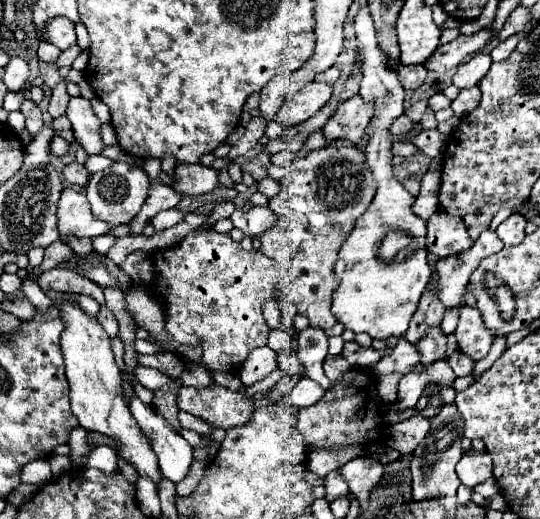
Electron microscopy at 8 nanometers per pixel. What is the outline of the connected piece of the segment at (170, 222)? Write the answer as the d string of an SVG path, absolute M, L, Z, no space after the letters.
M164 210L152 218L152 226L154 226L154 230L166 230L166 228L178 224L182 220L182 216L184 214L180 210Z

